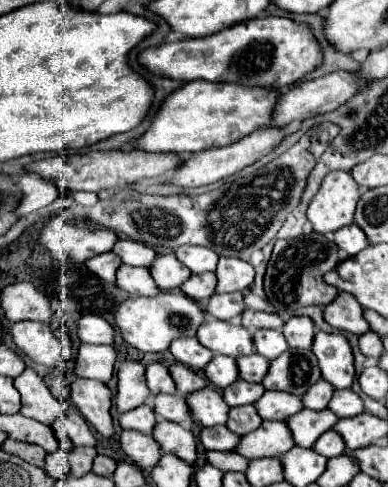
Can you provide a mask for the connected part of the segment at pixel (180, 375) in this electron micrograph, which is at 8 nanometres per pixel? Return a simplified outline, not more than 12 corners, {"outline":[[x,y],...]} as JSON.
{"outline":[[181,363],[169,365],[169,373],[181,395],[207,385],[205,377]]}

